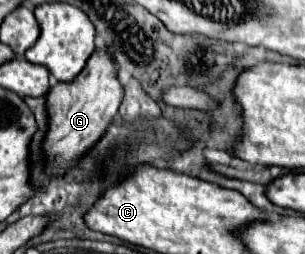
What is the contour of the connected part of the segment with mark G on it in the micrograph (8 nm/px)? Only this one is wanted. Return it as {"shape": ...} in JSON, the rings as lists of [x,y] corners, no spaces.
{"shape":[[[94,52],[86,64],[86,68],[72,82],[58,82],[46,94],[46,114],[48,114],[48,130],[42,140],[42,160],[48,166],[48,176],[64,176],[68,170],[76,168],[82,156],[104,136],[108,126],[112,124],[122,102],[122,86],[116,80],[116,68],[110,54]]]}

